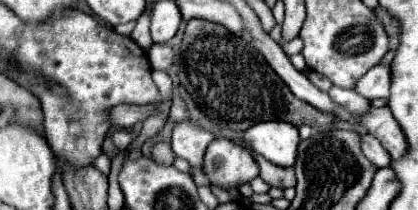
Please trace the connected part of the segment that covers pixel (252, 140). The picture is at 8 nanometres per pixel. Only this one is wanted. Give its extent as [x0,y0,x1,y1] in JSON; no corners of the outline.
[244,122,300,166]

